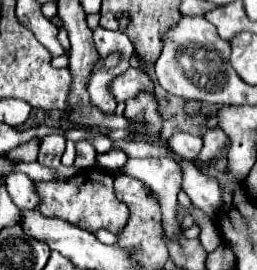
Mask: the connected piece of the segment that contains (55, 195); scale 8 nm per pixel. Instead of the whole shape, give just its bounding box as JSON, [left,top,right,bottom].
[34,167,128,233]

